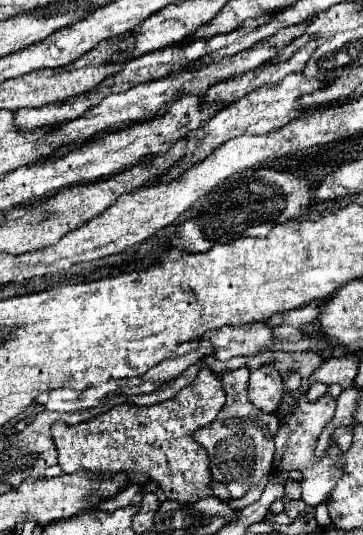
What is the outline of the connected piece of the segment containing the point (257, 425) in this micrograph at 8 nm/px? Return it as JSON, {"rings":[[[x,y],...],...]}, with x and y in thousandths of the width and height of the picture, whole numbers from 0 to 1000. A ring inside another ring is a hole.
{"rings":[[[680,688],[625,692],[609,699],[625,751],[614,766],[598,774],[598,781],[576,796],[548,800],[543,811],[532,815],[576,849],[581,864],[576,875],[587,897],[620,905],[636,931],[664,931],[691,908],[713,905],[719,893],[741,893],[758,860],[758,811],[769,804],[769,781],[758,774],[708,770],[708,763],[686,755],[680,710],[686,710]]]}

